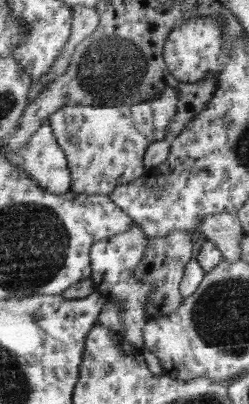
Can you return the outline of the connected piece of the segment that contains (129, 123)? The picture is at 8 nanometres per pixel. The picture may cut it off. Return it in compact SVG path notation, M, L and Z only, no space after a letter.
M170 86L162 90L162 94L158 94L155 98L131 106L128 104L123 106L95 105L90 102L85 106L70 102L59 112L52 114L51 126L61 148L68 156L69 168L72 171L72 190L83 194L110 195L119 186L143 177L147 172L144 158L149 146L169 136L168 126L178 113L180 92L177 86Z

